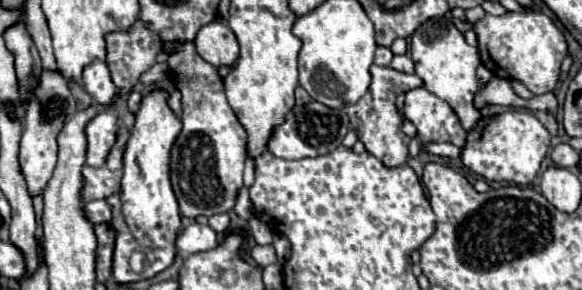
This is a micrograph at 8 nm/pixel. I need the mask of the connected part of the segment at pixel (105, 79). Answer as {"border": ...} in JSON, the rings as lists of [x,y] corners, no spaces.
{"border":[[[101,60],[91,62],[85,70],[83,70],[83,86],[85,90],[93,96],[95,102],[99,104],[111,104],[113,94],[115,94],[115,86],[111,82],[111,74],[107,70],[107,64]]]}

